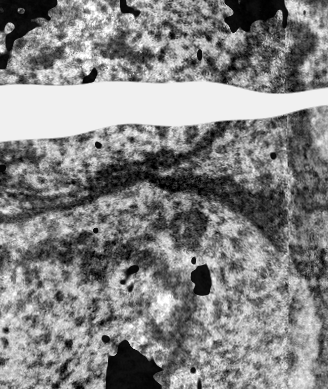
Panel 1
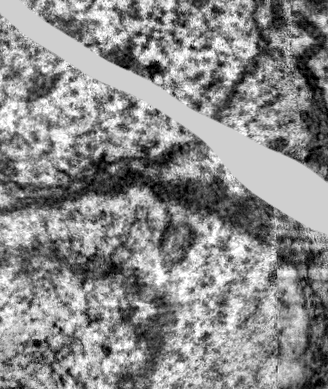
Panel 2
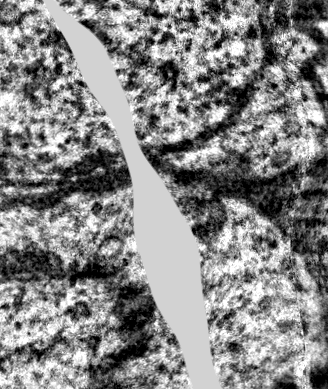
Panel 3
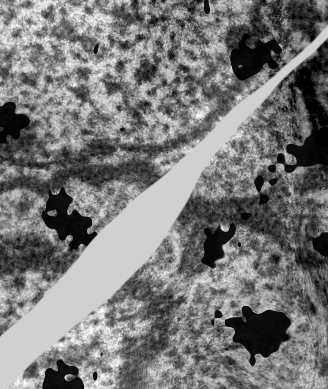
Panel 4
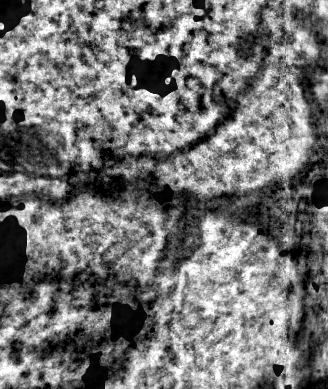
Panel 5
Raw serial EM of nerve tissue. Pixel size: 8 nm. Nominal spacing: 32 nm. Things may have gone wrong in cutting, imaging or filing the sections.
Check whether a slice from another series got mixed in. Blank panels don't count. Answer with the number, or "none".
none

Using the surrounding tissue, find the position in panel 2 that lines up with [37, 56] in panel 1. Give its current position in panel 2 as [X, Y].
[32, 85]

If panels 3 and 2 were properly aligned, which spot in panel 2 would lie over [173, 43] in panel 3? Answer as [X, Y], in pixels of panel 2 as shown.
[158, 45]

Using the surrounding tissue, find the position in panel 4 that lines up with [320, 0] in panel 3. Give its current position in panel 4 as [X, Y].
[314, 0]

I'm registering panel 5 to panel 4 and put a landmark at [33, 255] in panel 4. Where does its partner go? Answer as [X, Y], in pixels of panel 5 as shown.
[47, 268]

